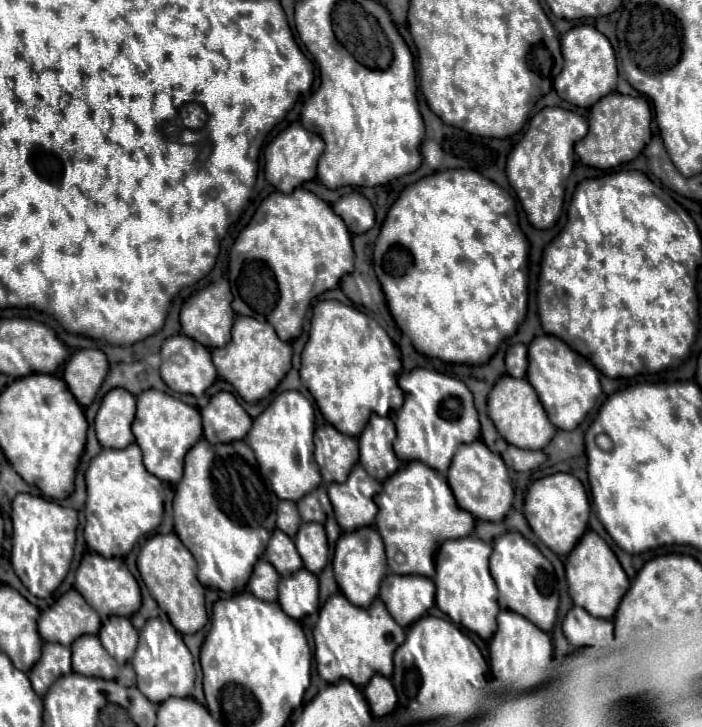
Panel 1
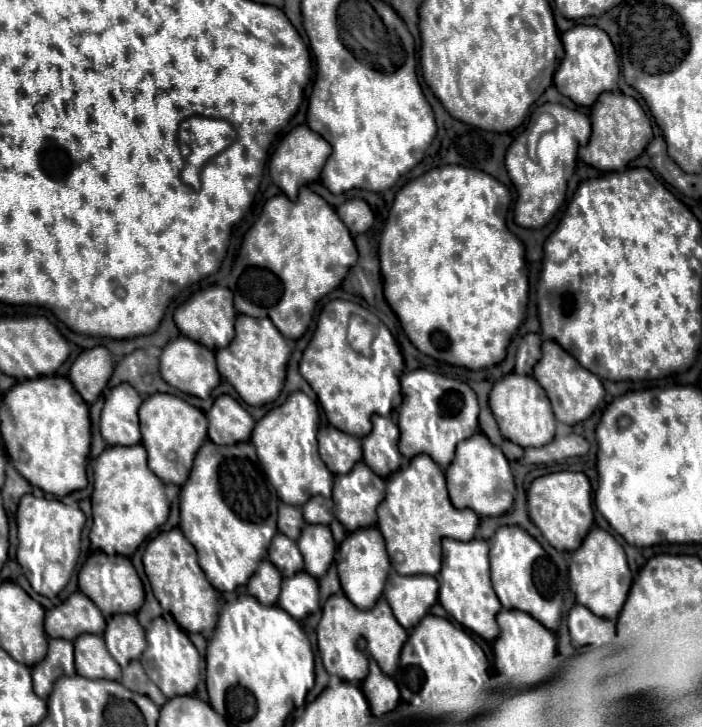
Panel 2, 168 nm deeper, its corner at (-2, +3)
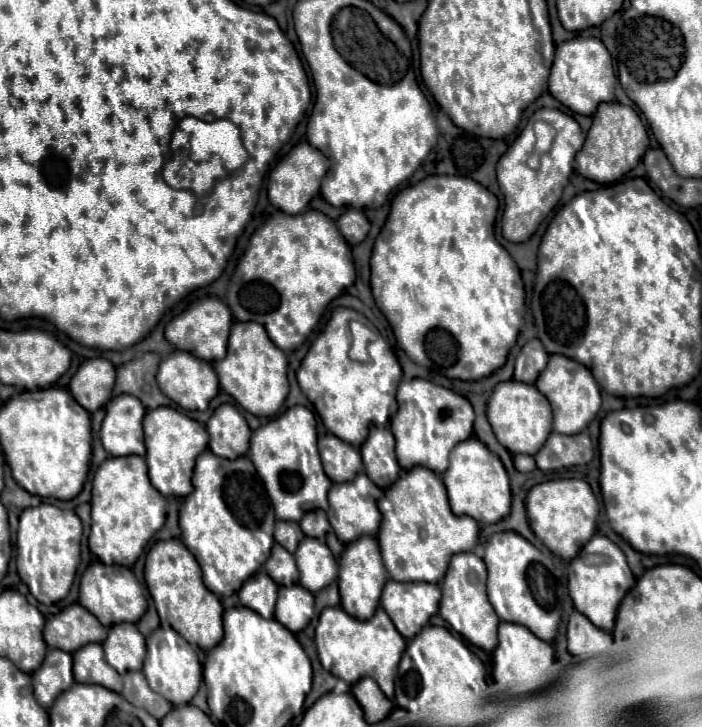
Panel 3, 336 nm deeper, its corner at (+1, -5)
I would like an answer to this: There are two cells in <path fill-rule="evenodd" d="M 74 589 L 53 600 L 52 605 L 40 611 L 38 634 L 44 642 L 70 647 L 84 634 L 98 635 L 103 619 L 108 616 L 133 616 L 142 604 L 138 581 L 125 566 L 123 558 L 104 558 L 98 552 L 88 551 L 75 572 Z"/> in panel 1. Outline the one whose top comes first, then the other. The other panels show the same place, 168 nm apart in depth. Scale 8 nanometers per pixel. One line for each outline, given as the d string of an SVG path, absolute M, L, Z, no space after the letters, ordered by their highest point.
M88 551L75 572L74 581L74 590L100 614L102 620L112 615L130 618L142 604L138 581L125 566L123 558L104 558L98 552Z
M69 590L59 598L53 600L52 605L47 609L40 611L38 619L38 634L44 642L52 642L70 647L75 639L84 634L98 635L102 626L100 614L89 606L88 602L77 592Z

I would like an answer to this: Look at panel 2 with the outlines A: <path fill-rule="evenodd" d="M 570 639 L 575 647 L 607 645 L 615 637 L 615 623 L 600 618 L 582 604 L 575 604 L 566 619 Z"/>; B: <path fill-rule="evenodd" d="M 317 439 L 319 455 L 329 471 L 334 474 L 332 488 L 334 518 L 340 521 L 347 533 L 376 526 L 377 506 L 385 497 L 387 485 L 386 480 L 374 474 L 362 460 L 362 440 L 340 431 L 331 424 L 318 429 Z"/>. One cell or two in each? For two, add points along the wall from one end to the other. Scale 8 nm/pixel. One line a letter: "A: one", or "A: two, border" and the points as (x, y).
A: one
B: two, border (361, 460), (347, 472), (334, 476)

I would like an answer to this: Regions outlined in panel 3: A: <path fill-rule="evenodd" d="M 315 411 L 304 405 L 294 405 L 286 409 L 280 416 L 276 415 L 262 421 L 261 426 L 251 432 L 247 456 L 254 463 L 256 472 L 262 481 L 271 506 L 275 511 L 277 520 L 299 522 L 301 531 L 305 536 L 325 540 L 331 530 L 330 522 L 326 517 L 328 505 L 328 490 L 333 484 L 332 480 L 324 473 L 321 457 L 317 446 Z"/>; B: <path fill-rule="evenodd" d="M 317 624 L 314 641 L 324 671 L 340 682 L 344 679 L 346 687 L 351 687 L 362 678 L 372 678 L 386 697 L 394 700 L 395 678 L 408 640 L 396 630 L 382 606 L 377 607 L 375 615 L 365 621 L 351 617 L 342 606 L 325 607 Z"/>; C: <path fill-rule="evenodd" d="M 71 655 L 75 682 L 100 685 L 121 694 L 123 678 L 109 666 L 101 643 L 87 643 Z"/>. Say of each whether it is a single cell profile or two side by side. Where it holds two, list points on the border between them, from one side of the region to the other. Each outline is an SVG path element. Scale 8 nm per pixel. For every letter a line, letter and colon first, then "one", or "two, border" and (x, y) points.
A: two, border (325, 512), (319, 508), (309, 510), (299, 521)
B: one
C: one

